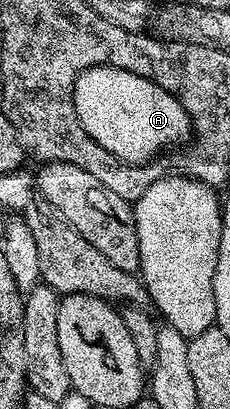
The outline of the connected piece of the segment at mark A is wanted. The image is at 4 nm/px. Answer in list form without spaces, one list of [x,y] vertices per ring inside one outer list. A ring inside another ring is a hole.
[[[92,66],[76,78],[72,90],[74,115],[81,129],[117,161],[143,165],[166,146],[191,137],[191,122],[181,102],[149,78],[113,66]]]

